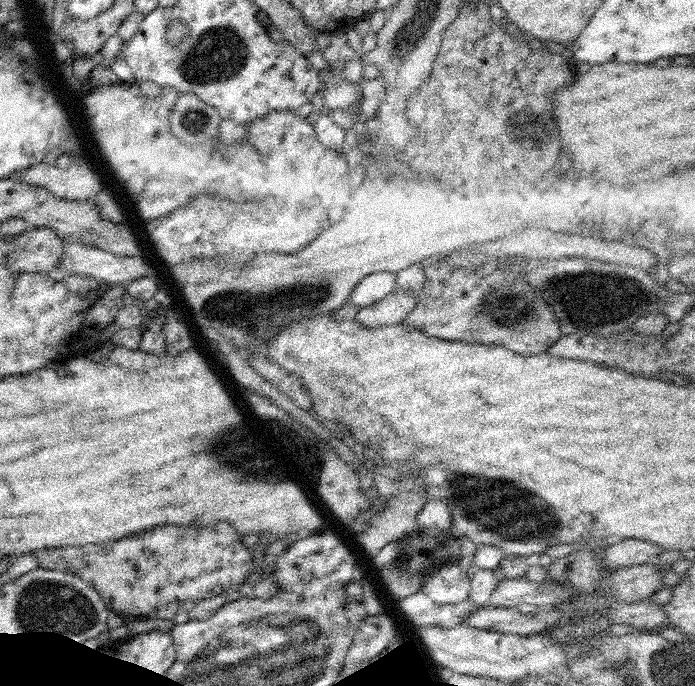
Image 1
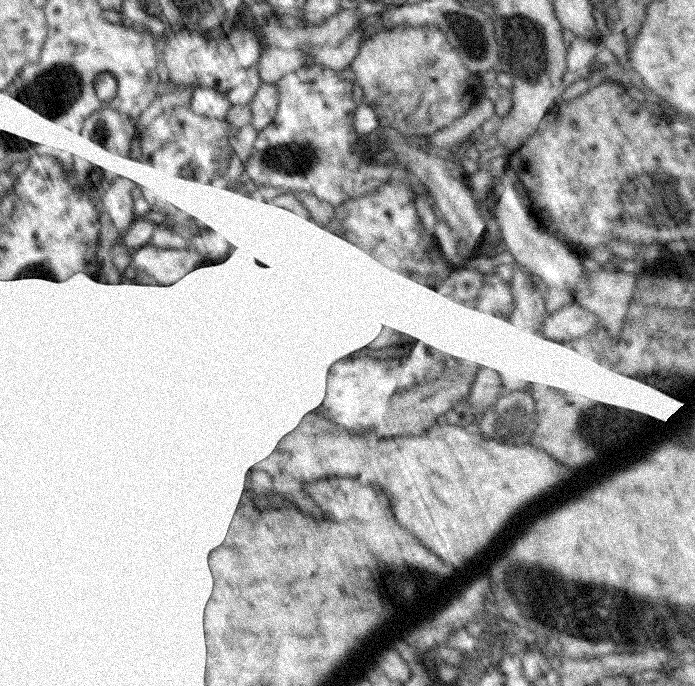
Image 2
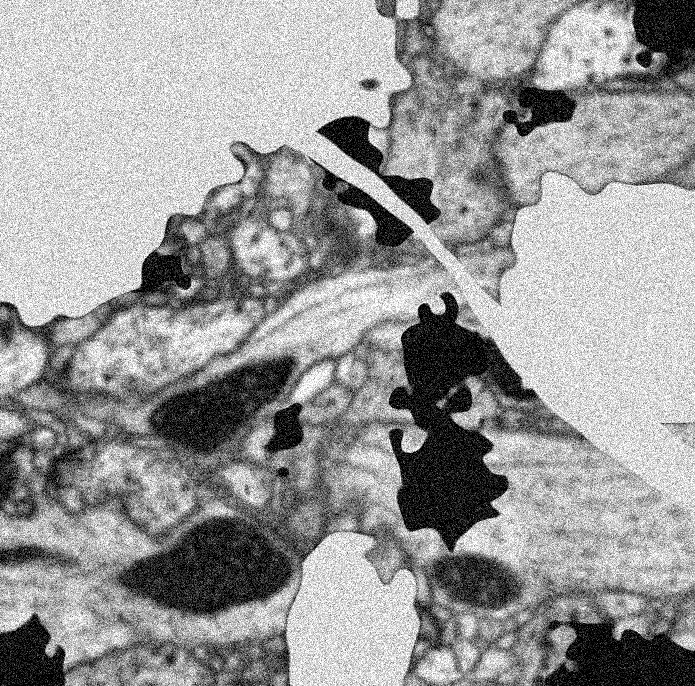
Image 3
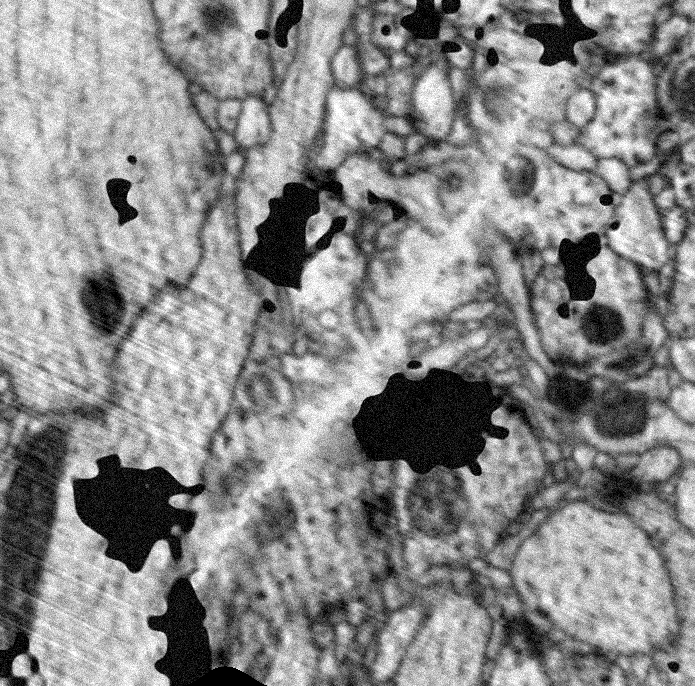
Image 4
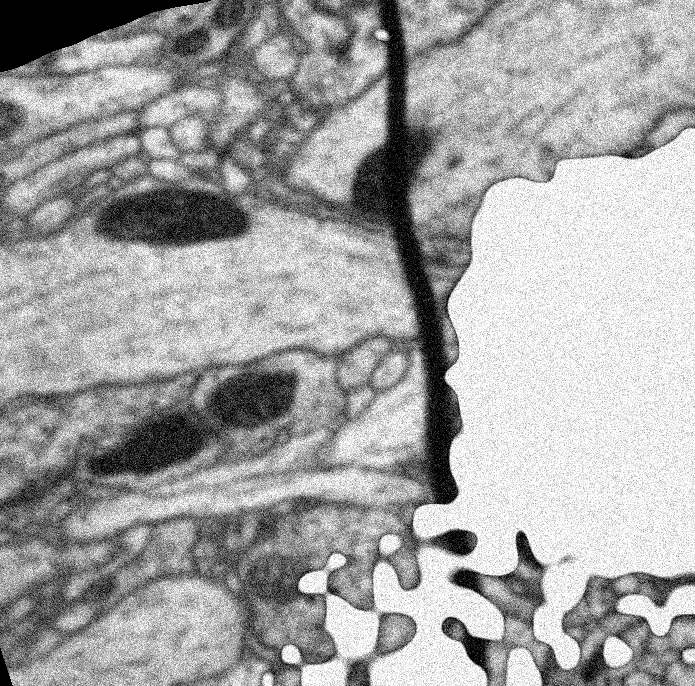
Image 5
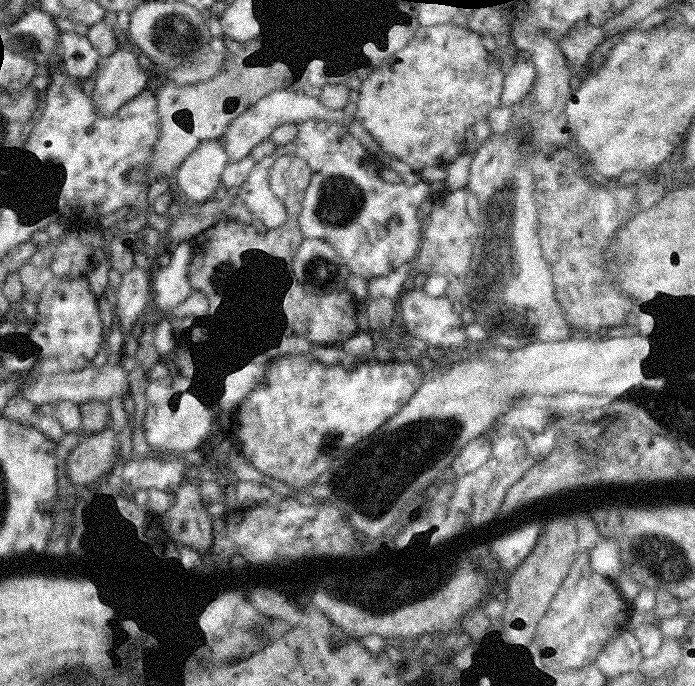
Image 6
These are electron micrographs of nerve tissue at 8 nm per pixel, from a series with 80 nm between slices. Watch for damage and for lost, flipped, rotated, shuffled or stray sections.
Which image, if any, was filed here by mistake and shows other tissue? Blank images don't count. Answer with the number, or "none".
none

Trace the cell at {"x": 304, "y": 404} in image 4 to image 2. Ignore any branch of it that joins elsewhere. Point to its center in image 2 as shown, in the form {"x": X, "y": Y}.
{"x": 574, "y": 320}

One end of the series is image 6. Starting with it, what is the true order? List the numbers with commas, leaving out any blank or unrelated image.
6, 3, 1, 5, 2, 4

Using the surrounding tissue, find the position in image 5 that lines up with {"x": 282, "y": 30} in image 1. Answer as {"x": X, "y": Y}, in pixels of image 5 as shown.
{"x": 491, "y": 583}

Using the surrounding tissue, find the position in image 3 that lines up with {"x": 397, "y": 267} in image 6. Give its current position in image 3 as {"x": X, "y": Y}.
{"x": 237, "y": 210}

